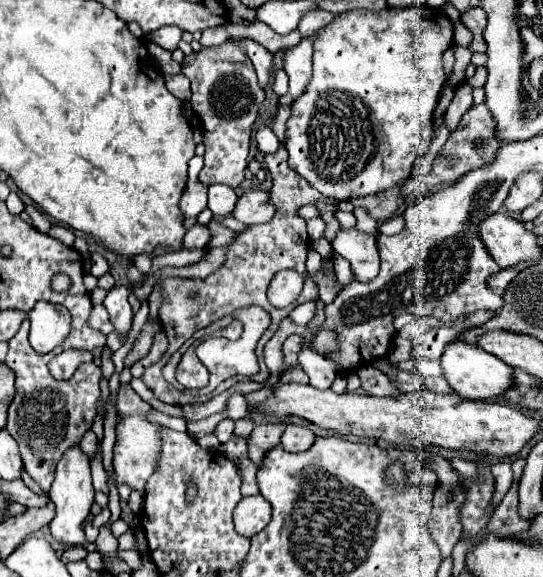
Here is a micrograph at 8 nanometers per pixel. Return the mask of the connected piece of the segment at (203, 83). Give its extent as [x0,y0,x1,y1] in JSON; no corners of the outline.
[181,39,265,189]

